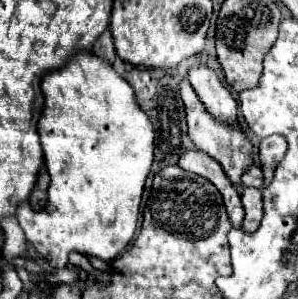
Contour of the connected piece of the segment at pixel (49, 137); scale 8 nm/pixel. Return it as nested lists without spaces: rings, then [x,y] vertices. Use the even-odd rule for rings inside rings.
[[[96,54],[74,56],[66,68],[46,74],[42,80],[42,92],[46,104],[38,120],[38,134],[46,170],[52,178],[48,188],[48,204],[40,214],[32,212],[30,204],[20,206],[18,222],[26,234],[26,240],[54,270],[70,268],[70,252],[80,252],[88,258],[94,256],[100,260],[114,260],[128,248],[136,232],[140,198],[154,160],[152,122],[140,110],[132,86],[120,78],[106,60],[96,58]]]

